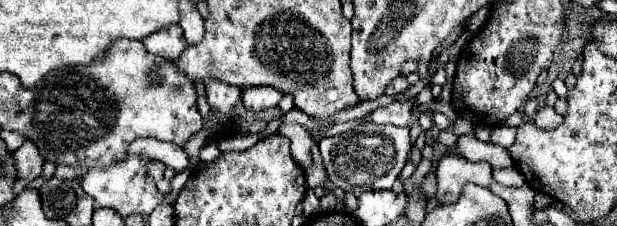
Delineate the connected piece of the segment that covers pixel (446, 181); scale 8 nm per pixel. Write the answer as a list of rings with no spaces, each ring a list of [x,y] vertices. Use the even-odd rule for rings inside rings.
[[[458,154],[444,156],[436,168],[438,192],[436,198],[440,202],[456,202],[464,184],[474,182],[480,186],[488,186],[492,182],[492,168],[488,162],[470,162]]]

